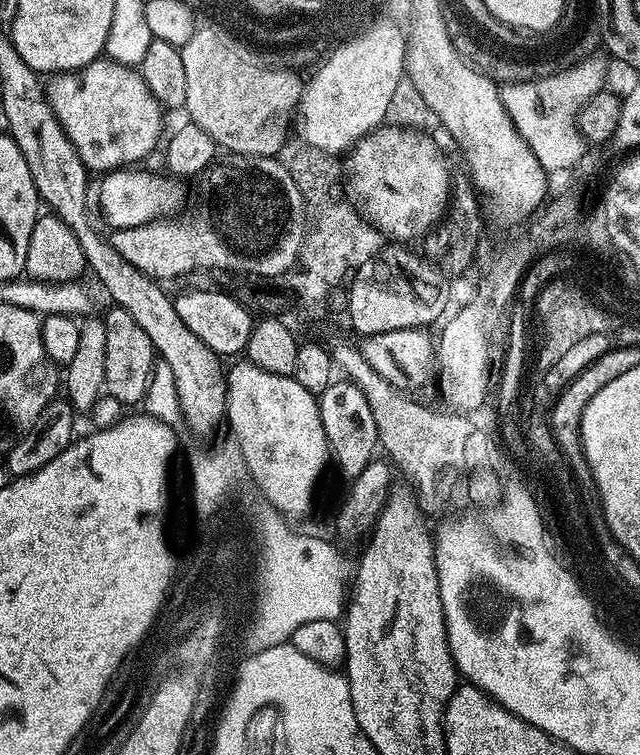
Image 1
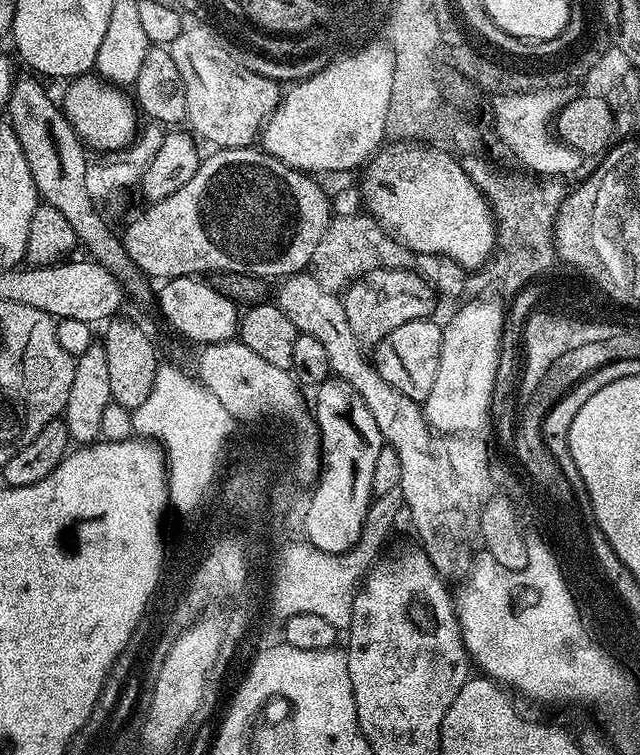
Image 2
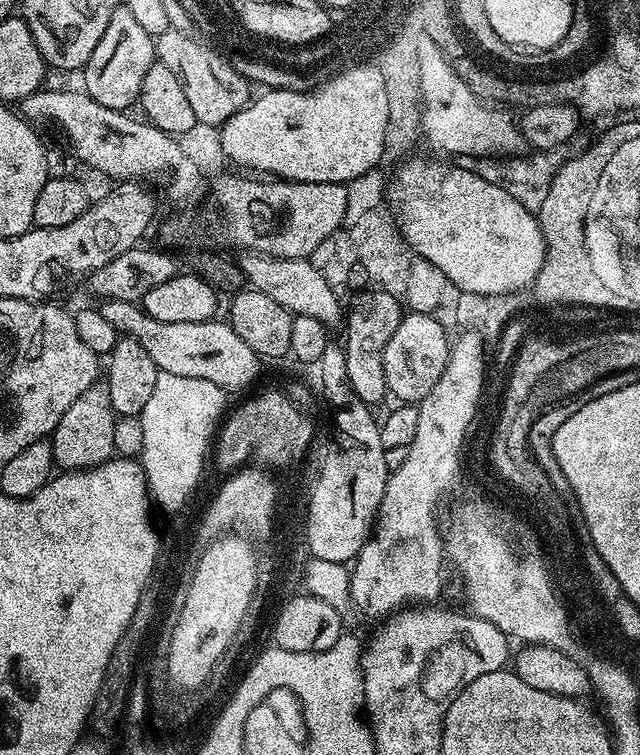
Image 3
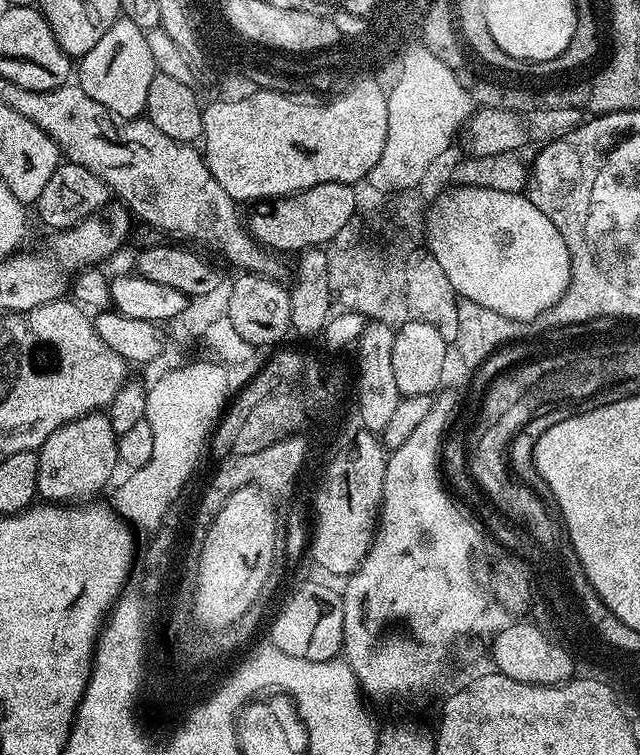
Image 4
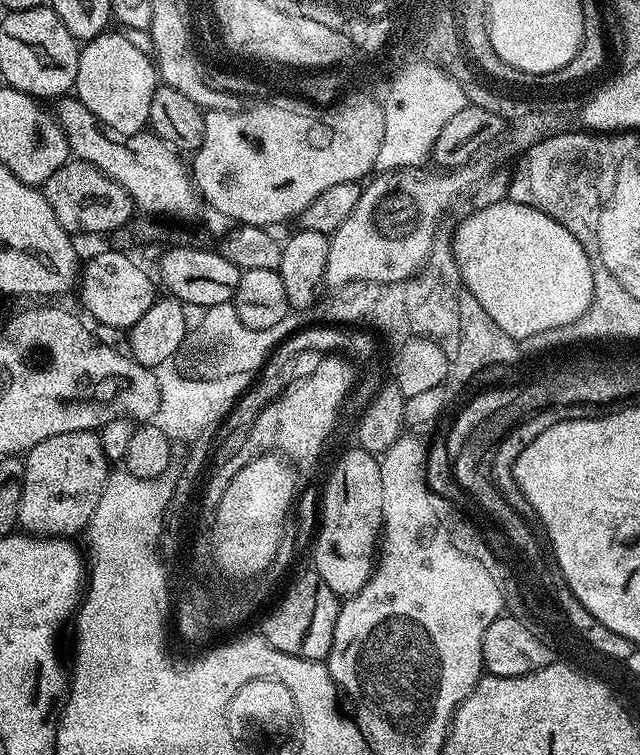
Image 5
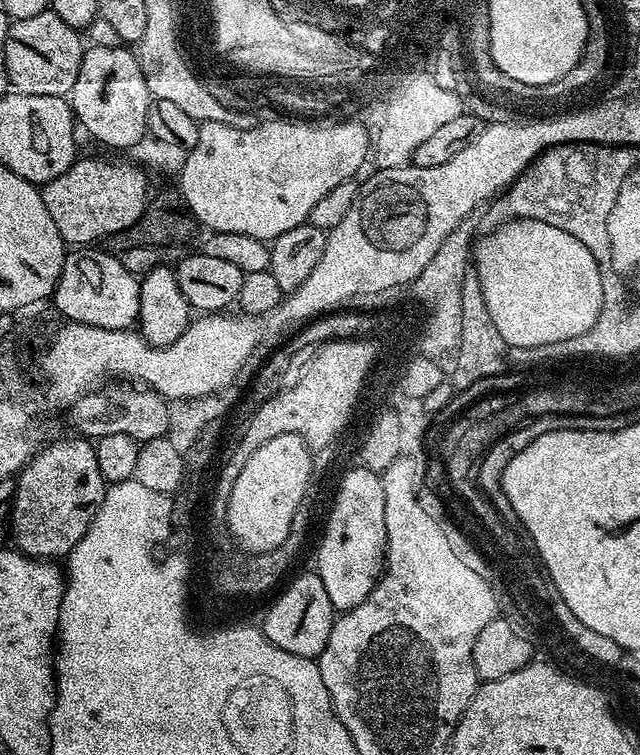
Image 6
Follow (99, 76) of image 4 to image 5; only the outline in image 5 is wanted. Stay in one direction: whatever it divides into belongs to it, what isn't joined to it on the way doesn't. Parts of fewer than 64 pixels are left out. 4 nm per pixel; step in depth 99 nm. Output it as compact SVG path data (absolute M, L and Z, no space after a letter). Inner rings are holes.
M105 30L94 39L87 41L81 47L78 58L78 74L74 89L75 99L81 100L96 116L97 121L109 133L117 137L133 136L136 132L143 132L149 127L148 115L150 114L150 98L154 98L154 90L158 87L158 73L152 56L142 54L137 47L124 36L123 31Z

